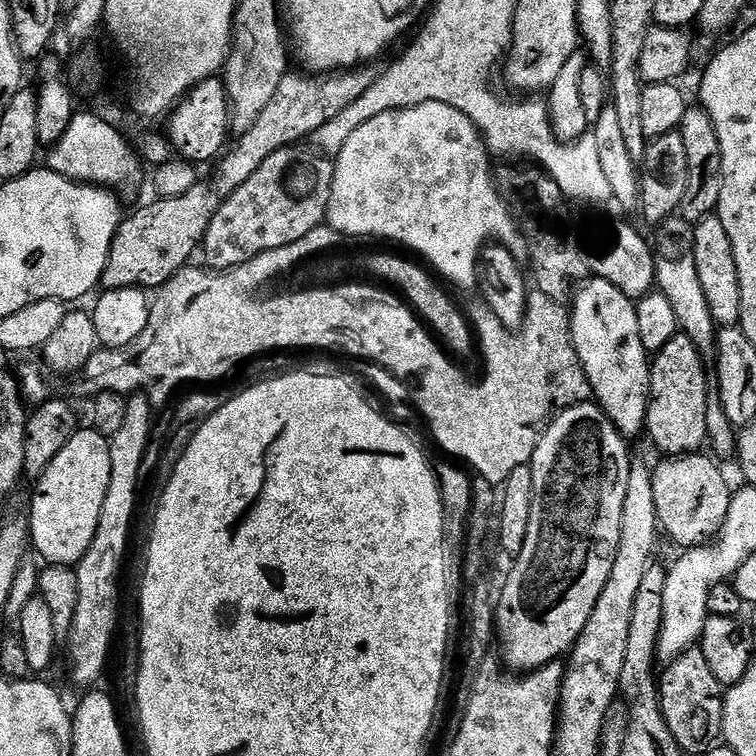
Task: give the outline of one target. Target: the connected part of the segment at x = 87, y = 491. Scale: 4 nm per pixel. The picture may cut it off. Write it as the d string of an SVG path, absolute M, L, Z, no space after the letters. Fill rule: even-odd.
M91 426L73 431L62 450L50 466L35 481L36 493L32 496L32 512L28 516L30 544L42 559L52 566L75 566L86 554L98 530L98 518L104 513L106 490L110 486L110 440Z

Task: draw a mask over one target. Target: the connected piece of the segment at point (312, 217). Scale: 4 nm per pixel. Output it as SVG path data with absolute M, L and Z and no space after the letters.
M304 146L278 150L230 199L221 203L202 245L203 263L211 271L231 272L250 262L250 258L258 258L258 254L306 238L310 230L325 223L336 170L327 155L316 152L307 152Z

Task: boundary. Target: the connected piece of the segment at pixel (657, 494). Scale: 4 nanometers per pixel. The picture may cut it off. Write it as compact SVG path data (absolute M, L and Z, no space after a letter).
M704 455L664 458L660 465L652 468L654 506L658 510L663 535L668 535L680 550L699 548L719 537L720 528L730 510L733 489L728 488L728 480L715 464L717 461L711 455Z

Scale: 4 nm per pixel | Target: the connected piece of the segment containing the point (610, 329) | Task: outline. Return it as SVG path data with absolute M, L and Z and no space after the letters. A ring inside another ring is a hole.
M592 278L575 289L570 315L574 350L582 362L595 403L608 415L621 436L631 438L639 432L641 435L648 418L652 366L650 353L642 346L642 337L638 335L638 314L634 301L622 294L618 286Z

